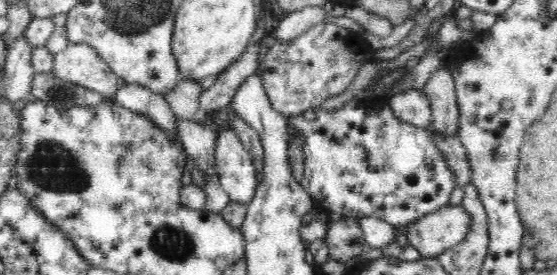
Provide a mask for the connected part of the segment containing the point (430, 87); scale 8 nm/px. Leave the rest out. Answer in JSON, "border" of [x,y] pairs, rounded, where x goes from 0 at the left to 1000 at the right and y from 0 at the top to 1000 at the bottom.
{"border":[[[797,240],[785,262],[774,269],[774,280],[763,305],[758,331],[768,345],[772,382],[776,382],[777,444],[772,473],[779,487],[785,484],[786,491],[799,491],[801,498],[819,498],[824,473],[824,393],[820,382],[817,305],[808,255]]]}

